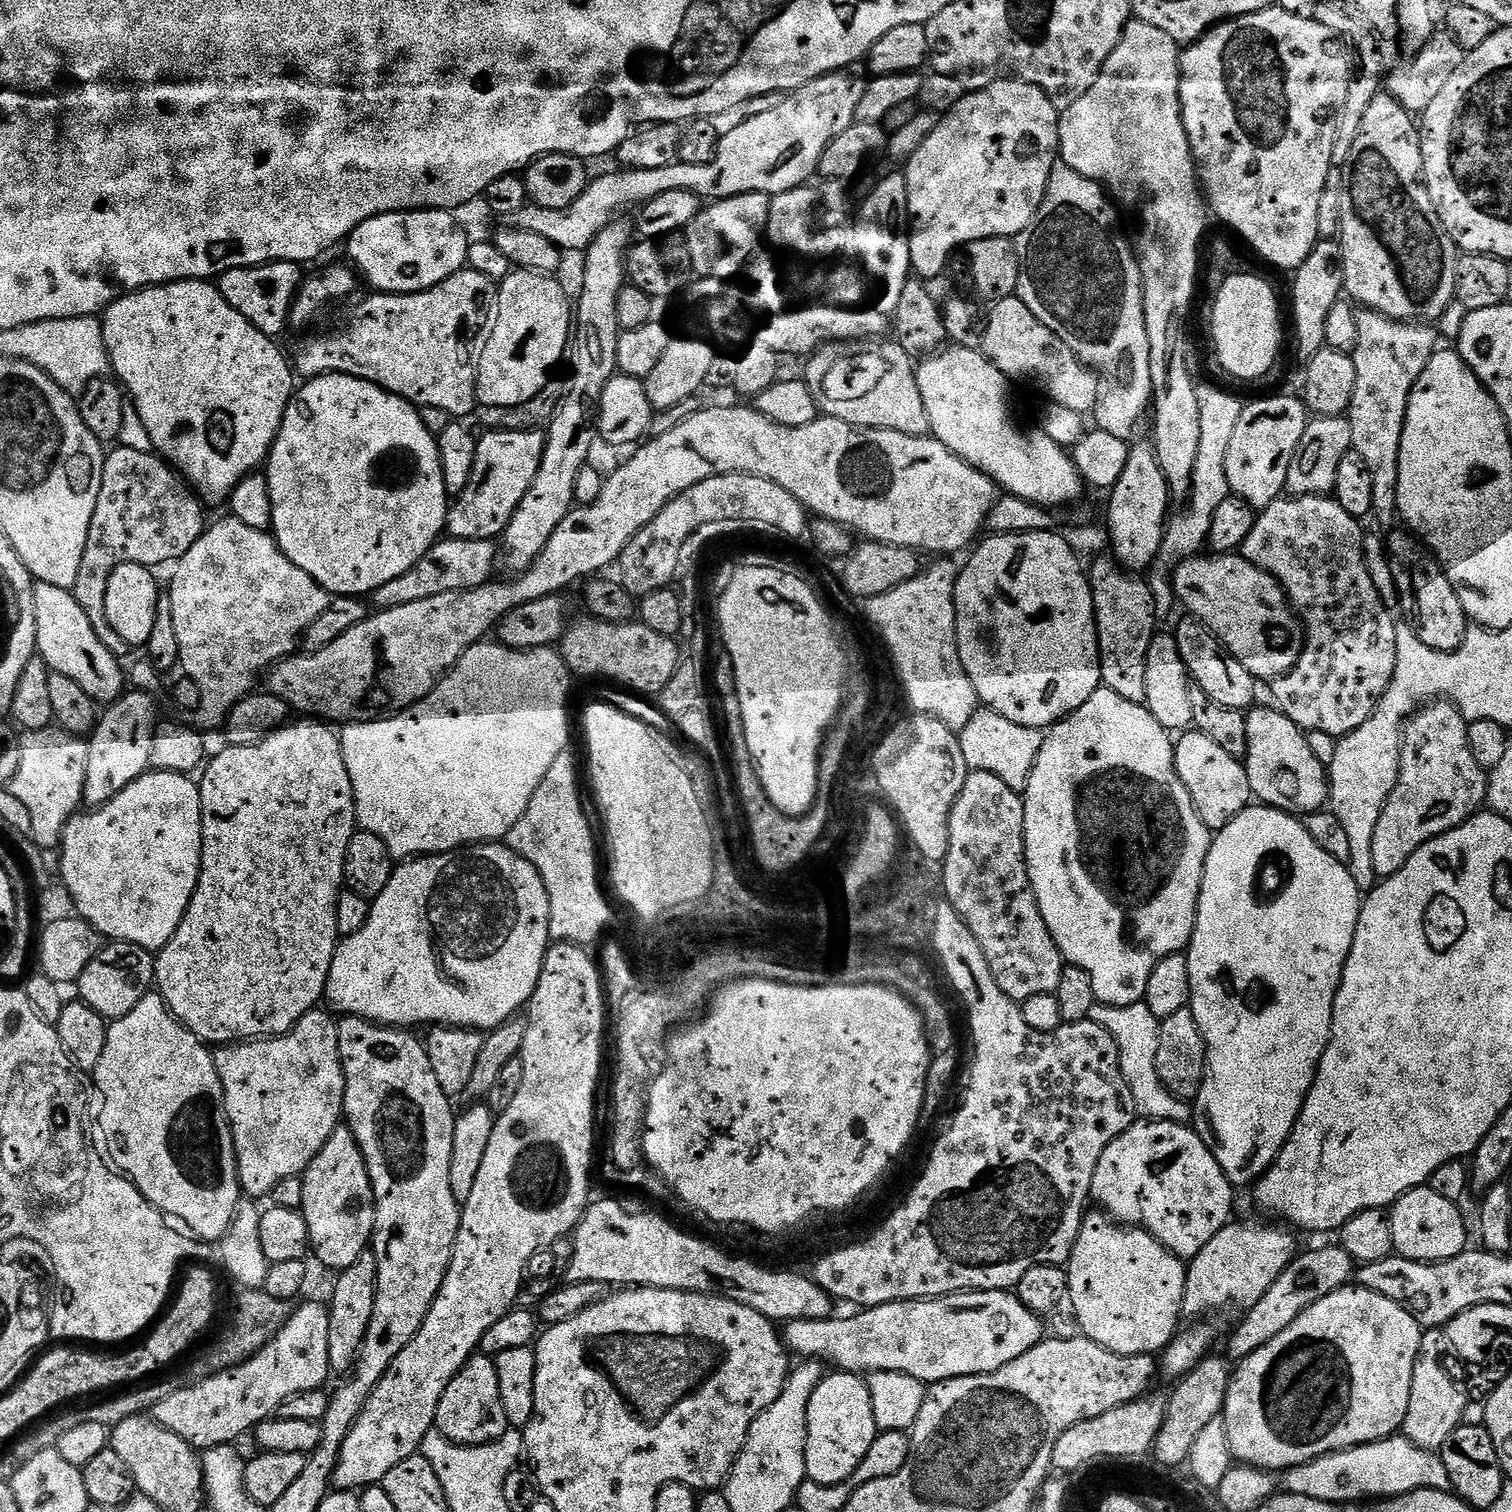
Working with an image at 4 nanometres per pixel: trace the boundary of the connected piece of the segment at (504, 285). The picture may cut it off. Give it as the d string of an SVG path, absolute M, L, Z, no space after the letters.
M519 270L512 271L507 278L499 281L498 284L498 303L494 313L494 321L496 325L492 328L492 333L488 336L488 341L484 344L484 353L478 356L478 367L476 369L476 398L483 406L518 406L522 402L530 402L530 398L534 398L547 386L552 372L556 368L556 363L564 356L564 351L569 351L570 337L574 332L574 304L566 294L563 293L559 282L551 275L542 272L521 272Z

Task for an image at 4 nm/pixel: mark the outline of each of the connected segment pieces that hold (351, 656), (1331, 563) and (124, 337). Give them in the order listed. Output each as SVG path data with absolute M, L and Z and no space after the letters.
M704 406L674 426L674 430L641 443L633 452L636 453L612 477L609 475L605 479L598 502L573 507L566 518L558 522L558 530L554 530L542 554L527 570L512 578L509 584L489 582L474 590L434 594L434 598L422 598L422 602L410 602L406 606L377 611L354 626L354 630L346 630L346 634L330 642L330 646L317 652L293 654L281 660L267 673L267 691L282 698L282 702L286 702L293 713L300 712L296 714L335 722L340 726L378 720L401 712L403 708L409 708L429 696L462 658L462 654L466 654L470 646L481 643L487 637L484 635L491 628L493 631L506 613L531 600L563 593L563 588L576 583L579 585L603 573L600 571L611 564L613 567L638 530L645 528L675 496L682 495L690 490L690 486L706 478L742 474L778 482L778 486L790 490L790 494L794 494L794 498L798 498L798 502L802 502L809 513L843 524L853 533L861 532L865 541L914 548L921 554L956 554L952 552L960 552L968 547L971 549L981 535L979 532L985 531L988 516L998 499L997 484L987 474L956 456L941 440L911 436L885 428L855 428L833 416L821 415L810 422L810 426L787 428L778 426L778 422L766 418L752 406Z
M1285 495L1283 498L1275 500L1270 507L1263 509L1257 515L1254 530L1250 530L1250 534L1246 534L1242 545L1242 555L1245 560L1249 560L1252 564L1257 564L1262 570L1270 573L1275 580L1280 581L1280 585L1288 593L1288 603L1292 605L1303 623L1304 649L1298 658L1298 662L1285 676L1278 676L1271 681L1270 688L1272 688L1273 698L1276 699L1274 701L1275 707L1279 711L1284 712L1286 718L1290 718L1290 722L1294 722L1299 728L1304 729L1305 733L1321 732L1337 738L1349 736L1351 732L1358 730L1358 726L1362 726L1362 722L1366 722L1372 717L1378 702L1382 702L1382 694L1386 694L1386 690L1390 686L1390 678L1394 674L1397 621L1395 619L1392 620L1393 613L1384 605L1382 598L1378 598L1378 590L1374 590L1374 582L1370 578L1370 570L1366 566L1366 558L1364 557L1364 537L1366 532L1365 529L1360 529L1360 524L1361 521L1355 516L1346 514L1346 510L1342 510L1340 503L1331 495Z
M179 280L173 284L160 284L157 288L141 288L138 292L119 296L109 308L104 309L102 327L111 371L115 379L126 389L131 403L135 404L142 418L142 426L146 426L146 431L150 434L153 449L171 464L209 505L220 504L223 500L225 503L238 486L238 482L251 476L267 461L272 444L276 441L276 435L280 433L294 391L294 383L292 384L294 368L289 357L288 360L284 357L283 350L276 345L279 343L273 337L262 334L258 326L246 322L246 318L242 318L242 314L238 314L238 310L234 310L234 306L226 302L226 298L222 298L219 287L207 280Z

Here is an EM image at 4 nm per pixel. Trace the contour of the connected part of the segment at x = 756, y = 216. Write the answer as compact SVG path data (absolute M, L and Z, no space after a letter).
M751 192L750 194L742 194L734 198L726 198L725 200L717 200L709 203L707 206L701 207L700 213L694 218L694 222L690 222L686 229L688 245L690 246L690 258L692 259L692 271L697 277L707 278L709 280L731 281L732 276L736 276L745 271L746 265L752 259L757 251L760 236L765 235L768 227L768 205L770 197L761 192Z

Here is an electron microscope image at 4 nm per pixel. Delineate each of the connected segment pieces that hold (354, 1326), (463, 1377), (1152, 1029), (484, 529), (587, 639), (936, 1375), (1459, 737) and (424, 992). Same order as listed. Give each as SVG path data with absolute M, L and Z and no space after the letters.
M369 1250L359 1256L358 1262L343 1269L339 1276L332 1298L328 1301L330 1318L328 1365L333 1372L349 1373L357 1358L362 1342L365 1340L366 1330L369 1328L370 1318L373 1317L374 1298L376 1297L377 1260Z
M473 1354L458 1370L456 1377L446 1386L442 1394L442 1402L438 1402L436 1411L435 1431L441 1432L452 1444L494 1444L504 1439L510 1431L506 1418L506 1410L502 1410L502 1394L498 1394L498 1370L493 1357L487 1354Z
M1096 1003L1094 1010L1090 1010L1088 1019L1098 1026L1102 1026L1118 1046L1122 1078L1126 1078L1126 1086L1130 1086L1130 1094L1134 1094L1134 1106L1137 1117L1146 1120L1165 1120L1175 1124L1188 1124L1193 1119L1194 1112L1185 1101L1180 1100L1158 1078L1158 1034L1160 1033L1160 1019L1144 1003L1130 1006L1110 1006Z
M485 431L476 442L474 470L466 490L451 501L446 532L454 540L496 540L503 537L508 523L530 490L544 457L543 431Z
M583 618L577 622L569 623L568 631L563 640L559 641L558 651L568 664L569 673L580 676L605 676L624 688L633 688L636 692L652 692L658 694L674 678L674 670L680 665L682 651L676 645L677 641L670 636L658 634L658 630L650 630L650 626L639 622L626 624L611 624L605 620Z
M969 1290L966 1292L951 1292L948 1296L929 1296L927 1300L895 1300L889 1304L882 1306L874 1306L873 1308L865 1308L857 1311L857 1316L844 1316L841 1320L837 1318L829 1318L826 1320L789 1320L783 1325L782 1339L785 1348L789 1353L800 1355L800 1358L815 1358L821 1362L836 1364L837 1369L845 1372L854 1372L857 1374L871 1374L873 1372L901 1372L907 1376L913 1376L925 1386L931 1386L940 1383L942 1380L950 1378L962 1378L963 1376L977 1376L978 1374L990 1374L998 1371L1002 1366L1006 1366L1010 1362L1014 1362L1014 1358L1022 1358L1022 1354L1026 1354L1034 1345L1039 1344L1045 1339L1044 1332L1045 1321L1037 1316L1035 1312L1031 1312L1026 1306L1022 1306L1022 1302L1008 1290L997 1290L995 1292L982 1292L979 1290Z
M1451 702L1425 703L1423 707L1413 712L1412 715L1408 717L1400 738L1400 777L1394 786L1394 790L1390 794L1390 798L1385 802L1384 809L1380 812L1378 826L1374 826L1374 870L1376 871L1377 877L1387 878L1395 874L1398 870L1402 870L1402 866L1406 866L1408 859L1410 859L1422 845L1426 842L1430 842L1436 836L1442 835L1443 832L1448 832L1451 828L1458 827L1461 822L1469 820L1471 816L1476 815L1478 810L1485 807L1488 798L1489 773L1482 766L1478 766L1478 762L1474 762L1474 754L1470 754L1468 726L1469 721L1465 720L1459 708Z
M489 842L487 844L478 844L475 846L469 846L459 849L454 852L440 852L437 856L417 856L410 860L397 863L392 870L392 877L390 882L386 882L386 890L382 890L382 894L378 894L376 900L371 901L373 913L380 914L384 912L384 925L376 924L377 922L370 922L366 926L362 926L362 930L358 930L358 934L353 936L343 937L336 945L336 956L332 960L330 966L330 974L328 975L328 981L324 987L324 994L327 1003L332 1003L331 1007L335 1009L337 1013L344 1016L360 1016L364 1020L371 1020L373 1024L382 1024L385 1026L391 1026L393 1028L402 1028L405 1030L411 1029L412 1024L424 1024L423 1026L447 1026L450 1028L474 1028L477 1030L491 1030L497 1028L498 1025L504 1024L507 1020L513 1019L517 1015L516 1012L525 1007L528 1001L531 1000L534 990L538 986L538 978L542 974L542 962L546 958L550 947L550 898L546 894L546 886L542 882L542 878L538 874L538 870L534 866L530 866L530 862L526 862L526 858L519 856L516 851L508 847L504 842Z

